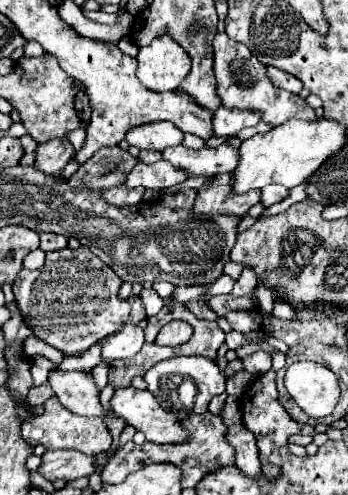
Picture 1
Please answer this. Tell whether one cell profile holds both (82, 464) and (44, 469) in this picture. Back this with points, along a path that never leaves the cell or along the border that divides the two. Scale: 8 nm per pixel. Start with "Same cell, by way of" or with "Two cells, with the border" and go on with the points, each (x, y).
Same cell, by way of (65, 470)

